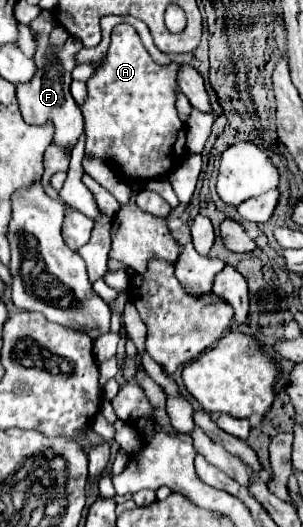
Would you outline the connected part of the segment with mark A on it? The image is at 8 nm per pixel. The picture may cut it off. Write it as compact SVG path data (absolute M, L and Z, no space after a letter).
M117 25L111 33L111 47L107 59L97 71L85 81L87 99L81 105L85 117L85 157L101 159L111 167L119 169L121 175L131 183L143 183L157 177L167 177L181 165L181 159L187 155L187 131L185 123L179 119L175 109L175 89L177 89L177 67L157 65L149 51L143 47L137 31L131 25Z

